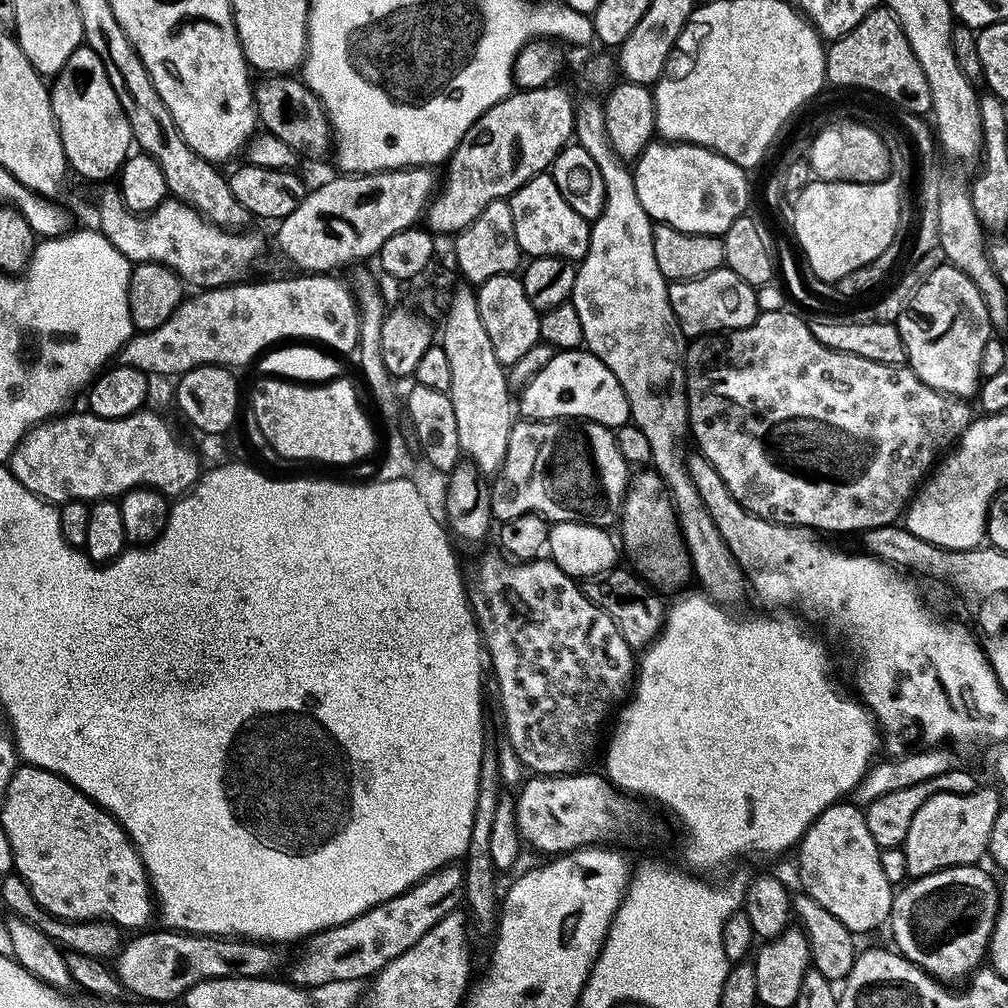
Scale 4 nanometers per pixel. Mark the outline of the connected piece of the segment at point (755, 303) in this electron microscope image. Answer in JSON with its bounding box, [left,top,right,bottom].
[668,267,762,338]

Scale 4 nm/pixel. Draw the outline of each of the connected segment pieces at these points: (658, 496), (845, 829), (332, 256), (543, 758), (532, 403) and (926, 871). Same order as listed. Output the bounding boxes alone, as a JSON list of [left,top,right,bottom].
[[618,474,693,593],[798,802,897,938],[278,168,438,275],[466,551,638,777],[518,350,632,430],[903,787,1002,880]]

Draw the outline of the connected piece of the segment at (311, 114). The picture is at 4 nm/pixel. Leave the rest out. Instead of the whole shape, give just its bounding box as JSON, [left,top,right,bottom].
[255,75,334,160]

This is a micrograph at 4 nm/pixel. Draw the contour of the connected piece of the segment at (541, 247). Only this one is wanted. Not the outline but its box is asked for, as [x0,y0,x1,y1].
[510,175,592,262]

